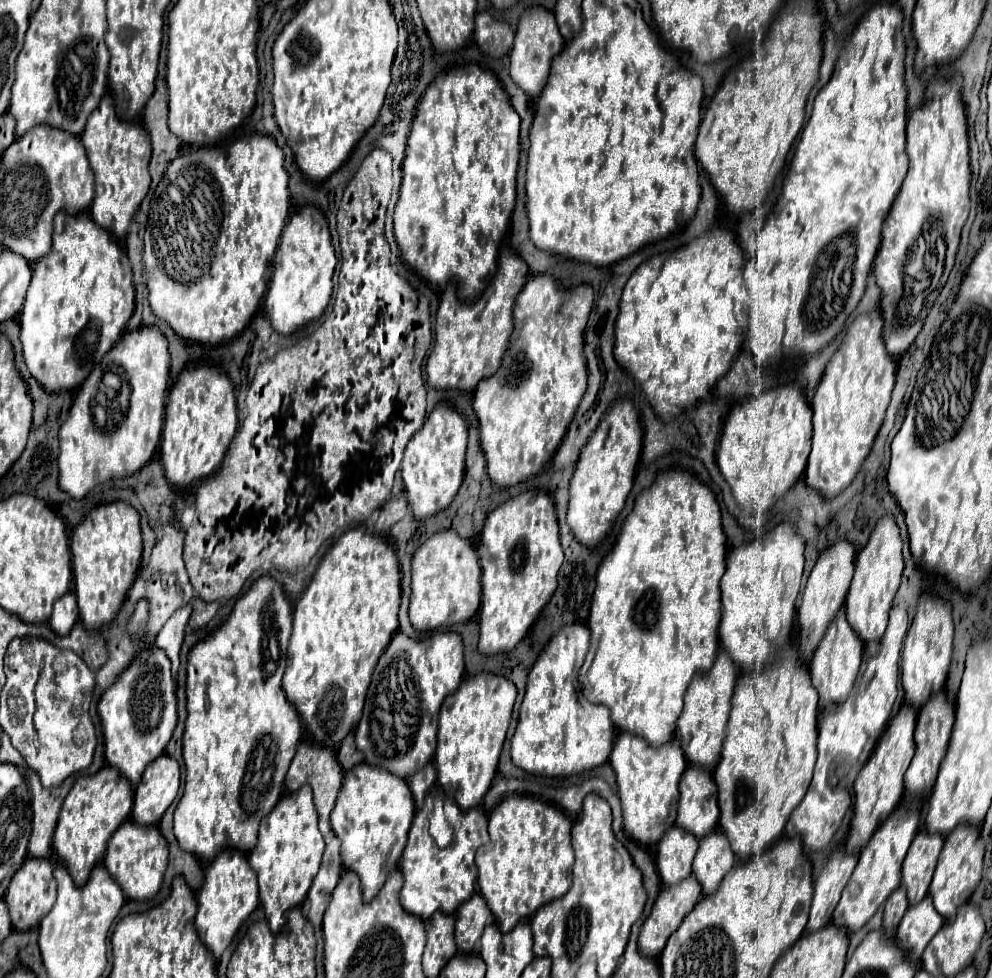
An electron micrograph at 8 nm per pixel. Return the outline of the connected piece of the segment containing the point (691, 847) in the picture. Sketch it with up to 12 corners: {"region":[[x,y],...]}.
{"region":[[673,826],[657,842],[663,884],[691,874],[697,838]]}

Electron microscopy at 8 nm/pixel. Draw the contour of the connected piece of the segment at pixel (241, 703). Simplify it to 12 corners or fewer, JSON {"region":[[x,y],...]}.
{"region":[[257,578],[187,662],[175,836],[251,852],[301,740]]}

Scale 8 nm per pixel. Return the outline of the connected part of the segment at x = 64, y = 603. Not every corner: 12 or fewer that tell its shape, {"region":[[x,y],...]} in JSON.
{"region":[[73,592],[55,600],[49,626],[59,636],[79,620]]}

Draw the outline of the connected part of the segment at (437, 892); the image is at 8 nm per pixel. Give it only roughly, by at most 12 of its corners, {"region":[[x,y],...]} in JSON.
{"region":[[445,802],[453,840],[409,830],[401,906],[429,920],[473,896],[481,808]]}

